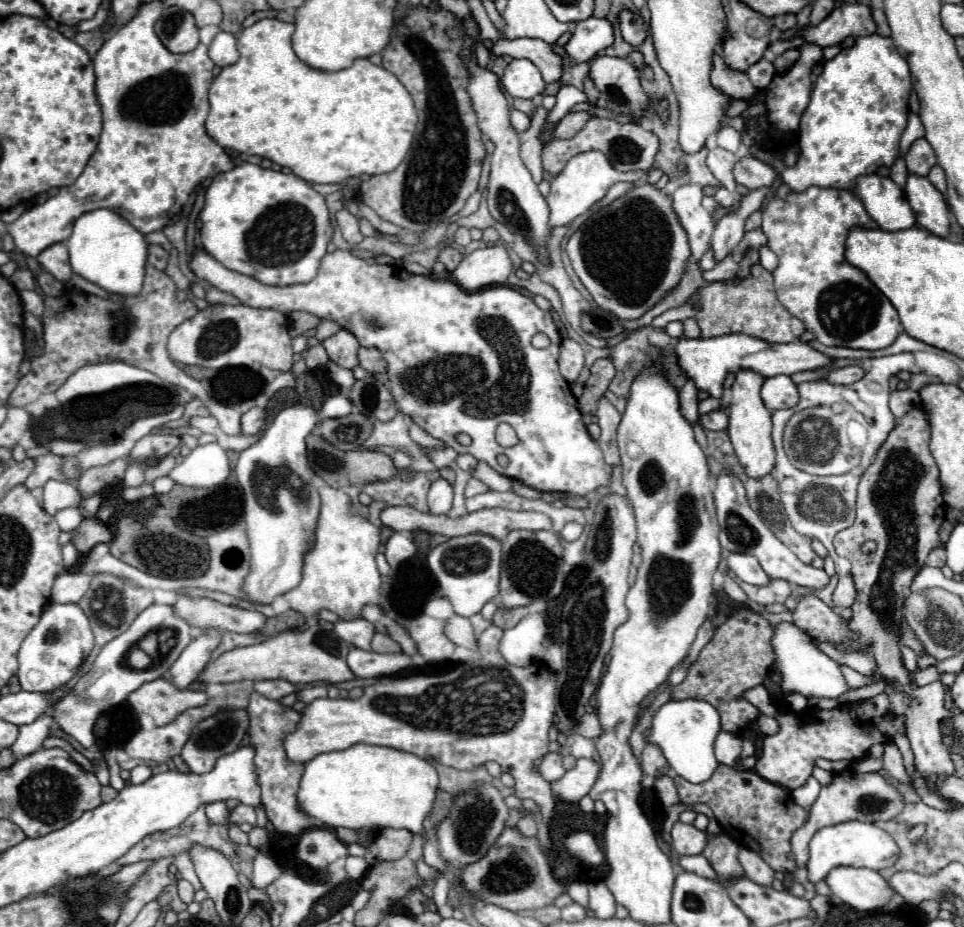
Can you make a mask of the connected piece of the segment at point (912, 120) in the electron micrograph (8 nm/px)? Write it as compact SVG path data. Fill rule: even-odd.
M909 114L909 124L907 124L907 128L905 128L903 136L901 136L901 152L899 152L899 156L905 156L907 150L909 150L909 146L915 140L923 138L923 136L925 136L925 128L923 128L919 116L917 114Z

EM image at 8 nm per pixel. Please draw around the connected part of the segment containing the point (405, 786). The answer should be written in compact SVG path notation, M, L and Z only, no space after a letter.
M355 744L343 752L319 754L305 764L299 786L299 806L311 818L331 828L369 830L385 828L419 832L435 806L439 774L431 762L409 752L385 746Z

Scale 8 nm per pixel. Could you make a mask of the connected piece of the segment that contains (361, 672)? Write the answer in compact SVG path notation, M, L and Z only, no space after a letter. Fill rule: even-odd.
M351 648L347 656L347 664L357 678L381 678L397 674L411 666L411 658L403 652L399 654L377 654L361 648Z

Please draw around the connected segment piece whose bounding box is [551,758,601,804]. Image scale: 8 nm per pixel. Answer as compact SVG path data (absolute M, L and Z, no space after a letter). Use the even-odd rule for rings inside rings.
M579 758L573 770L567 770L563 778L551 784L553 798L561 802L569 802L569 804L579 802L583 796L587 796L587 792L599 778L599 770L601 768L595 760Z

